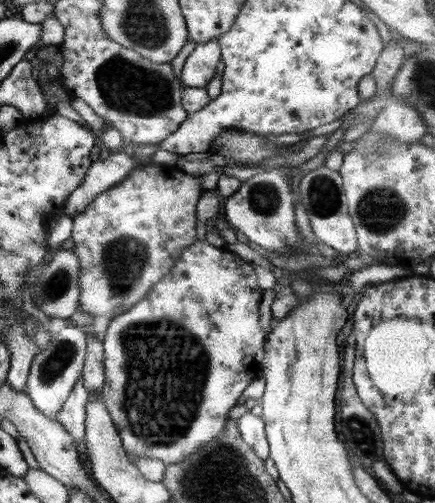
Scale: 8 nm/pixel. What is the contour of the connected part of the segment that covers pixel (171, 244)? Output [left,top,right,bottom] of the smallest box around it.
[72,163,204,319]

